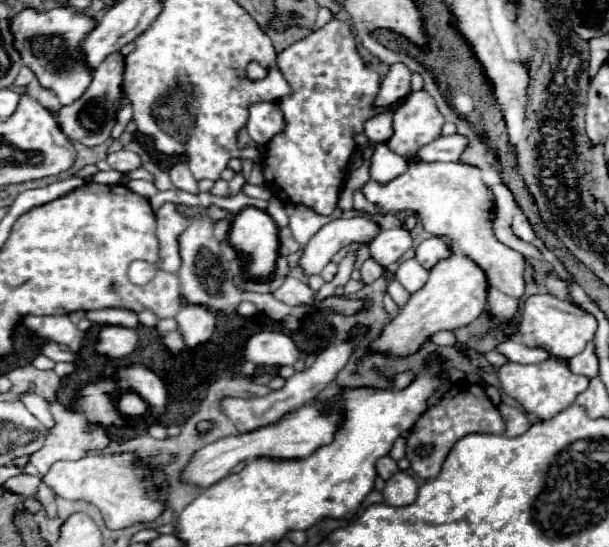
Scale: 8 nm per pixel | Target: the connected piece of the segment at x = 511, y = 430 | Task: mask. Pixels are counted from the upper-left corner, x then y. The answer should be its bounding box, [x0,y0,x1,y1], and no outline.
[497,402,529,436]

